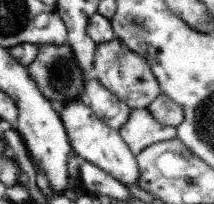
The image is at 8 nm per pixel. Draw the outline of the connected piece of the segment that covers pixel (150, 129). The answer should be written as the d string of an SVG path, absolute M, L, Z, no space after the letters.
M146 108L133 109L119 132L135 155L149 145L177 137L176 127L161 124Z

